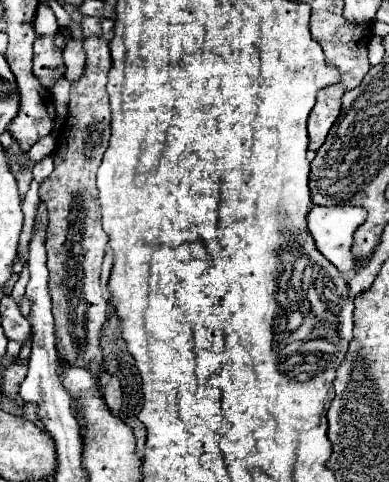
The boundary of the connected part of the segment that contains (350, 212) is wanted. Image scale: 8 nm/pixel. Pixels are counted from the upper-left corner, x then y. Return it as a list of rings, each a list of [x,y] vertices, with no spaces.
[[[312,206],[310,216],[308,216],[308,228],[310,234],[314,236],[314,242],[318,250],[340,270],[340,272],[352,272],[358,268],[358,260],[354,260],[352,254],[352,244],[354,244],[354,232],[366,222],[366,212],[360,206],[332,206],[332,208],[322,208],[322,206]]]

